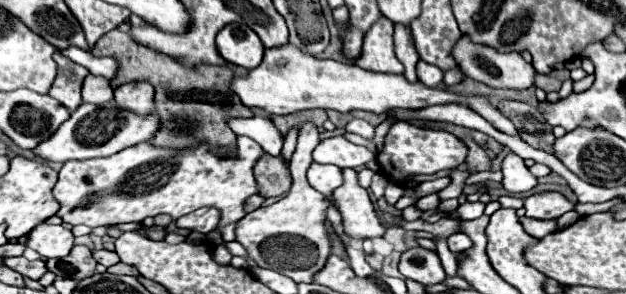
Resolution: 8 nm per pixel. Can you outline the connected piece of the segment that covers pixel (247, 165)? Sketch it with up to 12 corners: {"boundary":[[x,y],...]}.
{"boundary":[[248,137],[138,143],[66,161],[54,197],[68,225],[142,223],[216,207],[206,238],[240,221],[264,155]]}

